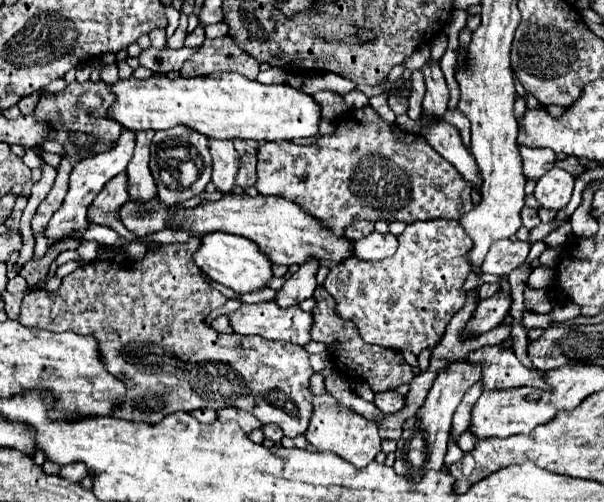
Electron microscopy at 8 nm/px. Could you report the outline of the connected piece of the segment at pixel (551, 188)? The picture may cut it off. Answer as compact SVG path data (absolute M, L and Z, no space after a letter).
M552 168L536 182L534 196L542 208L560 210L570 202L572 188L574 188L574 176L560 168Z

